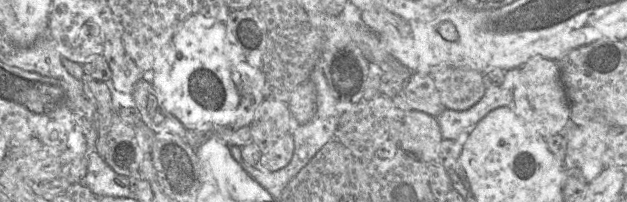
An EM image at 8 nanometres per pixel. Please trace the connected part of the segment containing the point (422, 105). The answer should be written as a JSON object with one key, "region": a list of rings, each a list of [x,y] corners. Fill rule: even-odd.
{"region":[[[413,73],[400,93],[412,110],[437,118],[445,109],[430,73]]]}

